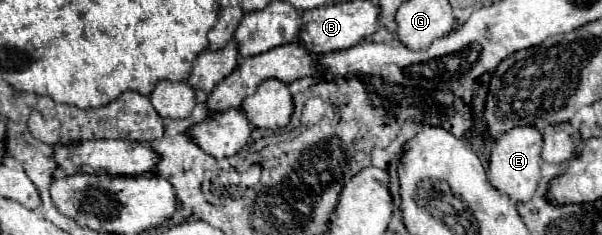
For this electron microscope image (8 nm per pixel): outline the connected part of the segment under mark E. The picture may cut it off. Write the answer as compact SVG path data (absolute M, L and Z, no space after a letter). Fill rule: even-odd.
M514 127L504 133L492 147L488 179L494 189L506 193L510 199L518 203L526 203L534 197L540 181L540 151L542 151L542 137L534 127Z

